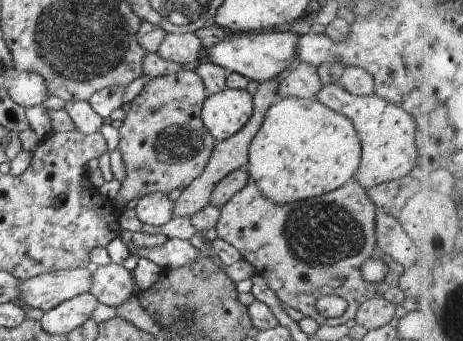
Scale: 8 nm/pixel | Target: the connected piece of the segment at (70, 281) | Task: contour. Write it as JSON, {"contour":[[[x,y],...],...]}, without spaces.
{"contour":[[[90,265],[82,269],[45,273],[26,281],[20,280],[19,304],[27,309],[32,307],[42,311],[54,309],[63,301],[89,292],[92,275],[94,275],[94,267]]]}

